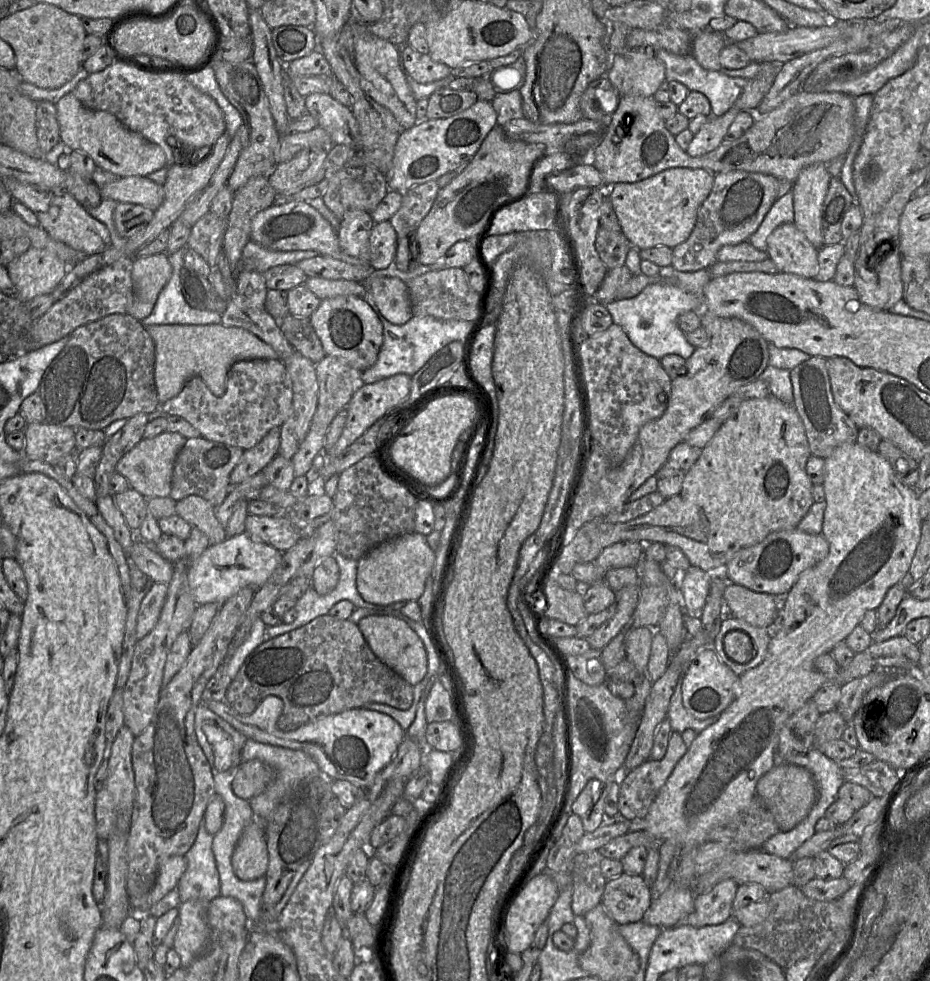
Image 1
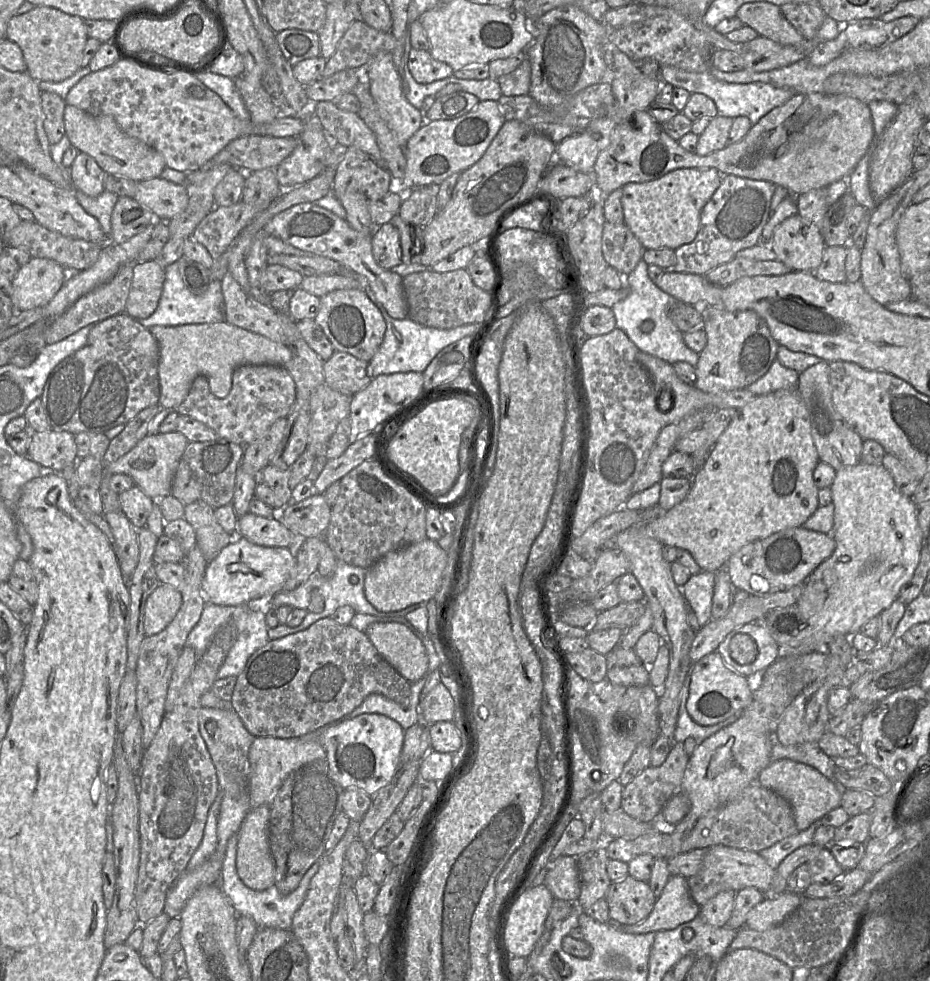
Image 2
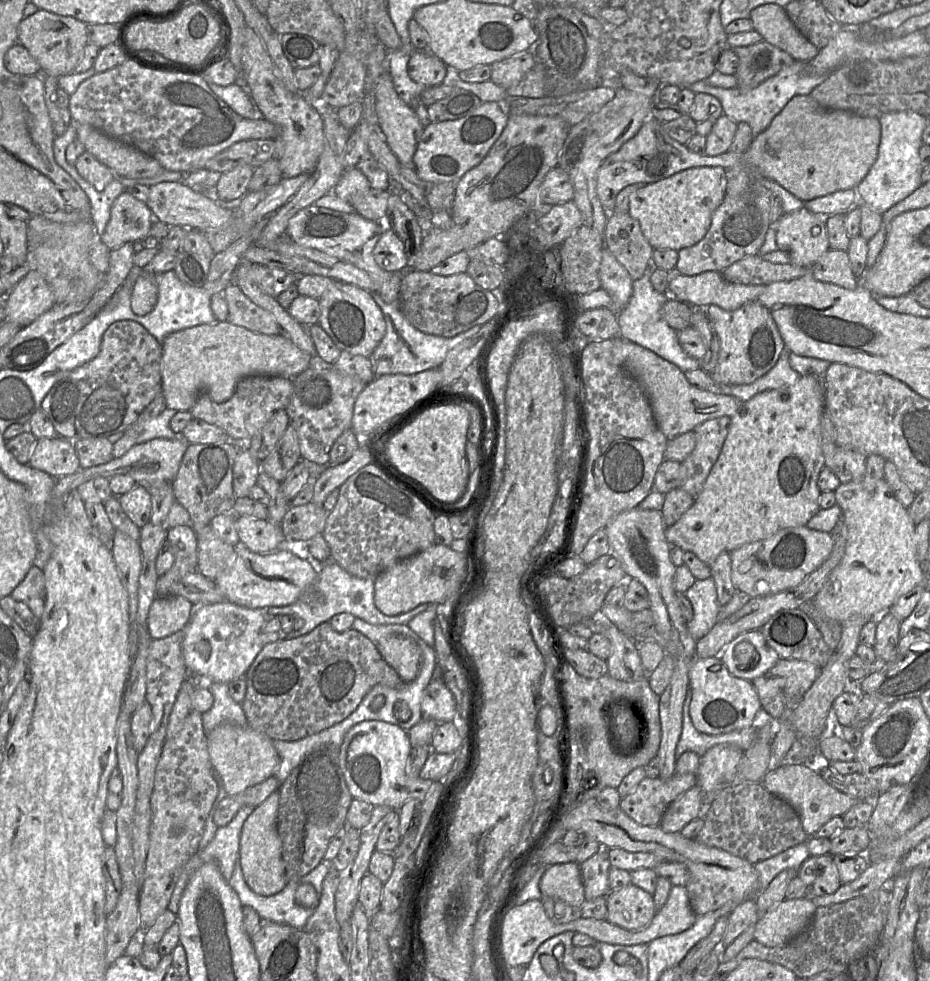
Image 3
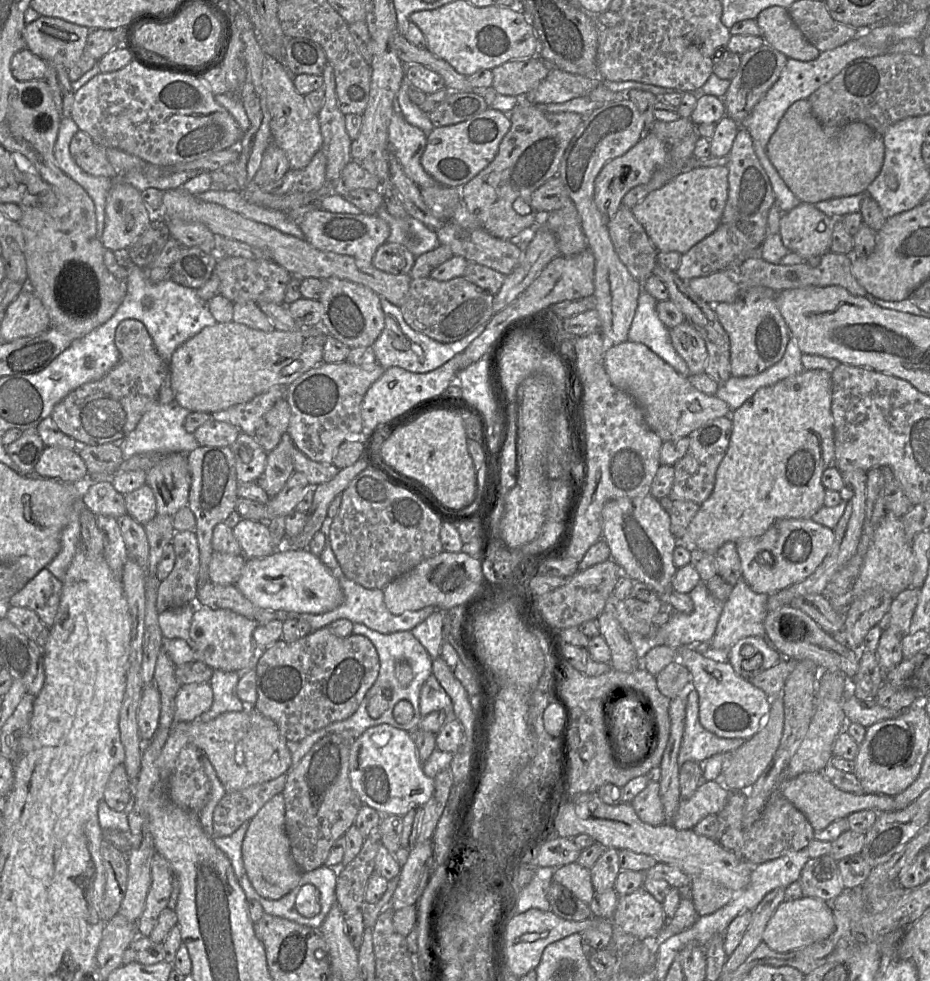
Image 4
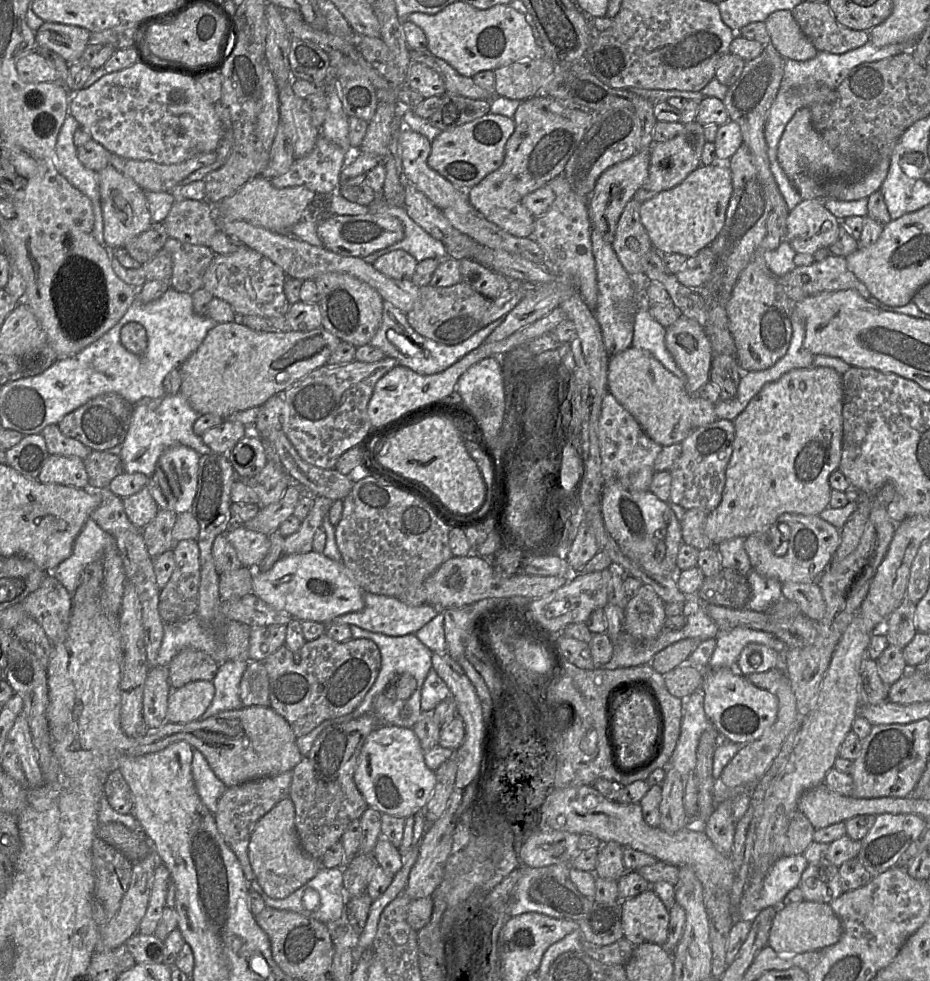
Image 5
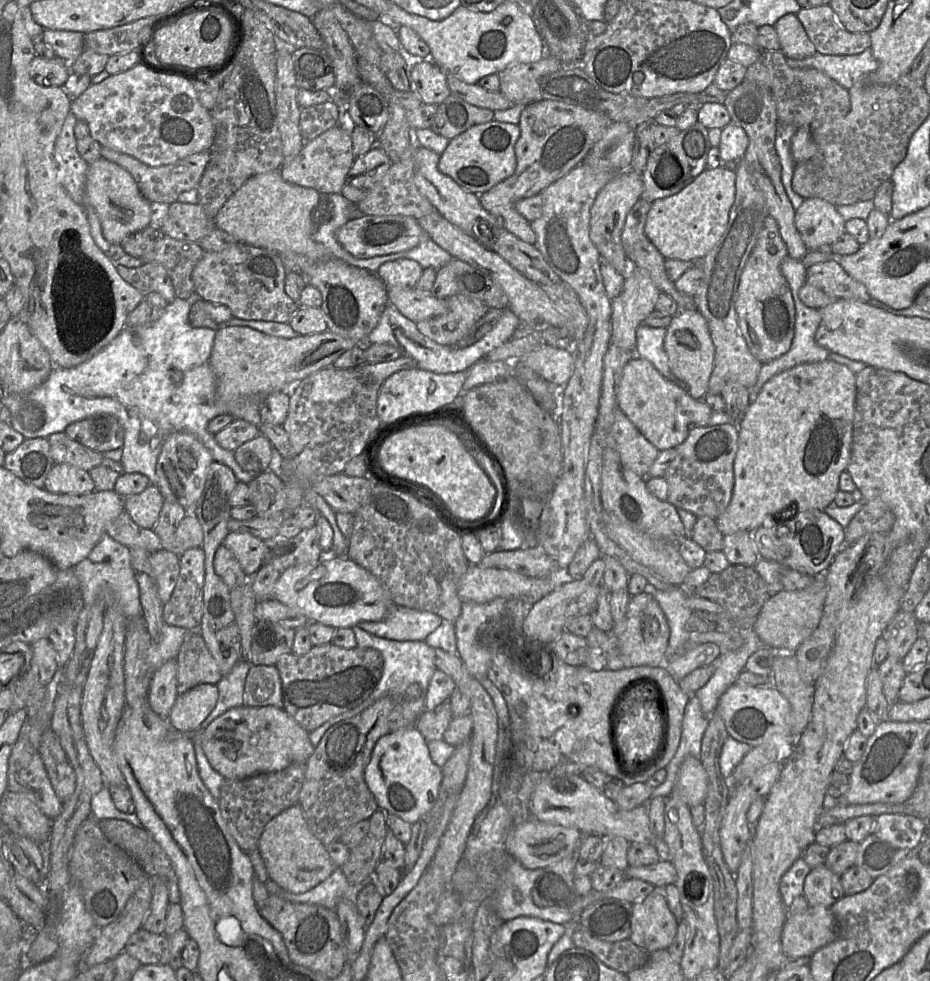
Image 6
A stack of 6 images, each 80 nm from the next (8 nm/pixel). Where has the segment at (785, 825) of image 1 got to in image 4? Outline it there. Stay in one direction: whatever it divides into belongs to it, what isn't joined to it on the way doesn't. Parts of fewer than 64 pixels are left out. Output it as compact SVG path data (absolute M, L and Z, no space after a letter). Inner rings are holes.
M806 772L782 782L777 790L784 798L800 810L808 819L814 831L820 831L840 818L862 810L878 813L894 811L894 796L885 794L852 794L836 788L822 772Z

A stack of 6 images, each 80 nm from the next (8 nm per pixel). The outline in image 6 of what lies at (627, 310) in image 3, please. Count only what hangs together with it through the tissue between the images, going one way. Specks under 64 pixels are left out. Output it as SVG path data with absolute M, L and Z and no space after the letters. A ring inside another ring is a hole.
M640 324L636 330L636 355L651 362L668 380L687 392L687 385L675 377L668 365L668 357L663 343L667 328L653 328Z

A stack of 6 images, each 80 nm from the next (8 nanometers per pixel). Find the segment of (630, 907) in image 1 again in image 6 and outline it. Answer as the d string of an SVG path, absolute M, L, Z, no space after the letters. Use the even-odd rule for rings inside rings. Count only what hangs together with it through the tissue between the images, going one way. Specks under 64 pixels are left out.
M654 890L643 901L632 904L629 939L649 953L667 950L677 934L678 922L665 896Z

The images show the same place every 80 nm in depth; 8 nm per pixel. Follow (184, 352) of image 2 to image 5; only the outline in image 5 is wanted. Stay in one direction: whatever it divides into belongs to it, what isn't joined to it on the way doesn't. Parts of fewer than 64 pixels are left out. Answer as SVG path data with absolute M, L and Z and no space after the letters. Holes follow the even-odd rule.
M234 321L218 323L207 333L201 345L180 366L180 393L200 413L228 418L231 414L252 407L261 407L273 395L282 395L295 382L327 364L341 340L324 328L311 331L256 331Z

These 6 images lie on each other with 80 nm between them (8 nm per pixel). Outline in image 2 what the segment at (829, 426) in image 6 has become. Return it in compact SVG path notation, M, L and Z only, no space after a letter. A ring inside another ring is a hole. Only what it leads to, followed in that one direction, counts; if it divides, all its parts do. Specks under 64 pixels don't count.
M778 390L755 396L754 399L746 405L736 409L733 419L717 439L704 464L696 470L692 476L691 487L686 497L668 511L662 512L648 522L632 526L642 526L646 536L657 539L663 546L674 546L689 551L702 568L702 571L716 573L718 570L724 568L730 557L743 546L756 540L766 538L773 533L802 526L819 506L817 499L818 488L813 480L813 470L818 462L818 454L811 436L809 415L797 390Z

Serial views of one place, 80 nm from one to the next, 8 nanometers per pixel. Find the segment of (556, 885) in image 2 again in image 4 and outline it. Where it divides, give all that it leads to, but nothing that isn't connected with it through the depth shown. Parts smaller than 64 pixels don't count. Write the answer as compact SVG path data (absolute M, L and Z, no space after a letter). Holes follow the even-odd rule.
M569 863L555 869L552 881L558 882L569 889L578 899L589 904L595 890L591 882L590 869L578 863Z

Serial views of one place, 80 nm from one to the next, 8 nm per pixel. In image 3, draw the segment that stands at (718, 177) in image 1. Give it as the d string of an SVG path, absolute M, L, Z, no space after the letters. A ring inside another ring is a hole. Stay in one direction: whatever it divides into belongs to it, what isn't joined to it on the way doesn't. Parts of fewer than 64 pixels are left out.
M769 189L761 193L745 193L739 197L725 195L712 215L711 225L697 244L678 251L678 261L670 271L685 276L694 276L706 271L722 272L731 264L748 256L758 255L771 227L770 210L773 194Z

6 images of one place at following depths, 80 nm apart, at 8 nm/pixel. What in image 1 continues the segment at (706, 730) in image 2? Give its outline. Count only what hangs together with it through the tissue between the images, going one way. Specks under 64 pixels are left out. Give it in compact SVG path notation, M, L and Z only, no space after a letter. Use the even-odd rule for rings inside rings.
M678 679L675 691L671 697L670 706L668 710L668 718L673 731L680 734L686 729L693 729L697 733L703 731L708 726L715 723L718 717L710 717L706 719L698 719L692 716L683 705L682 679Z

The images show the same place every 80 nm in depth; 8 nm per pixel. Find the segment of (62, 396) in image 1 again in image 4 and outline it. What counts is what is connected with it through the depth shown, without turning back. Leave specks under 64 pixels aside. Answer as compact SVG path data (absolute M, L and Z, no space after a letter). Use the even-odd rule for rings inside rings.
M138 320L122 321L115 332L115 345L119 351L117 364L101 379L87 382L71 391L52 410L51 418L61 432L73 438L79 445L119 443L132 432L145 410L157 400L161 385L168 374L168 364L158 354L146 327Z

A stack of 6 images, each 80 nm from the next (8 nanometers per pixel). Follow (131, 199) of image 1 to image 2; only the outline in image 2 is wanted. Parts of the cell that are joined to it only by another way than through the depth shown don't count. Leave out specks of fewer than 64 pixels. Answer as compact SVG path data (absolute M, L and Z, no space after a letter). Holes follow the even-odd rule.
M154 178L138 182L133 199L149 209L158 221L168 222L187 208L189 194L186 185Z

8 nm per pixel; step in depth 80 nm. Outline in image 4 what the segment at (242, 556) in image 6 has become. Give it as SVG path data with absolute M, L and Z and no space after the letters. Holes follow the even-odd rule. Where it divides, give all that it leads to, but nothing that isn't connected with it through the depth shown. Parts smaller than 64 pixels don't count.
M234 518L233 534L246 559L266 557L277 549L264 521Z

